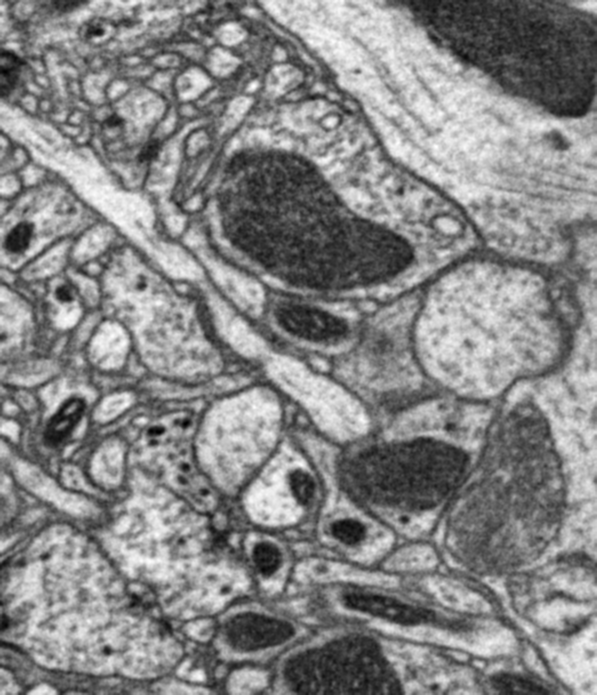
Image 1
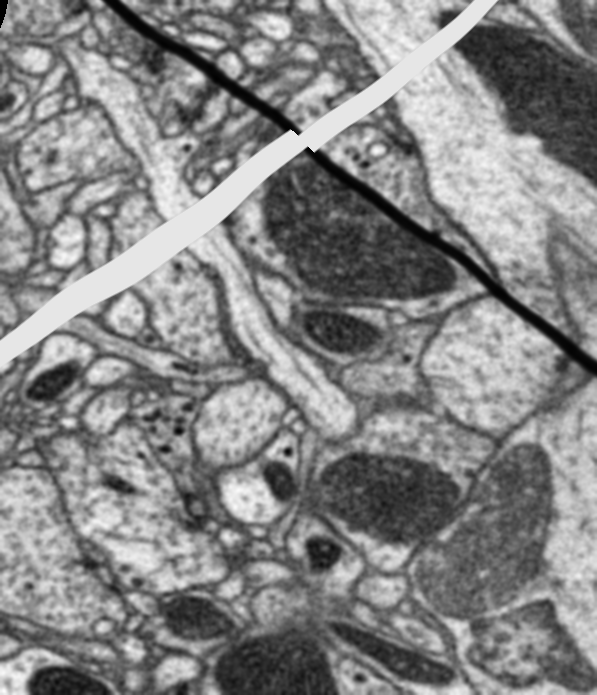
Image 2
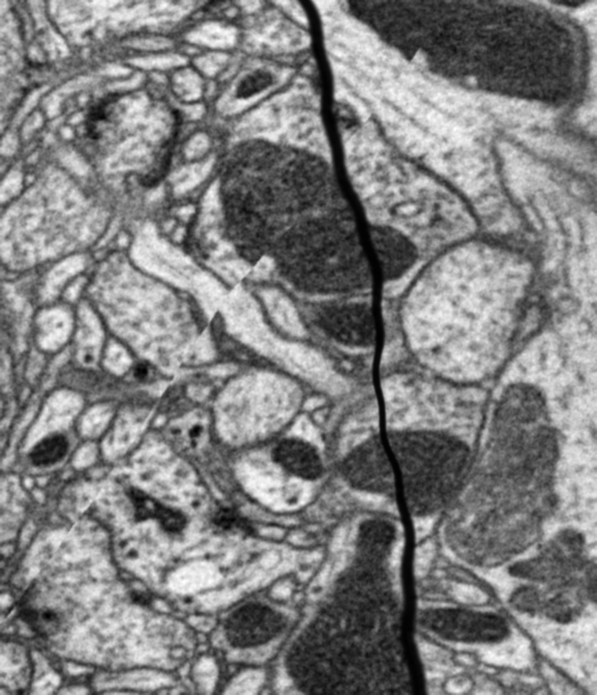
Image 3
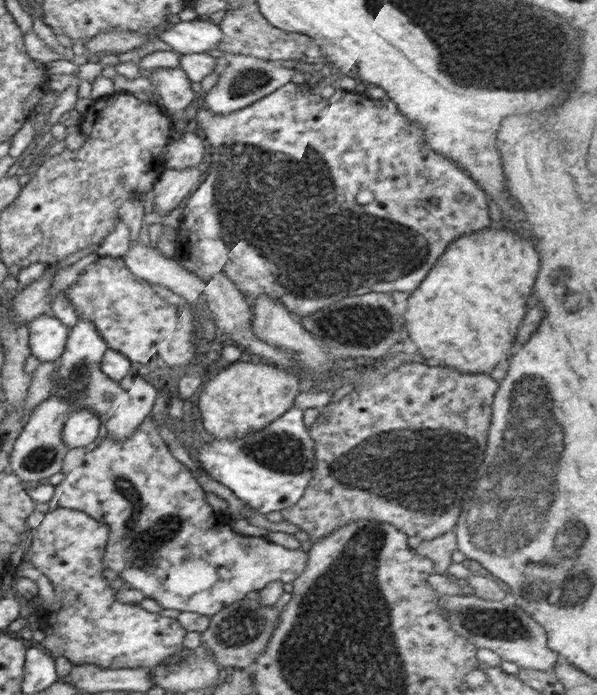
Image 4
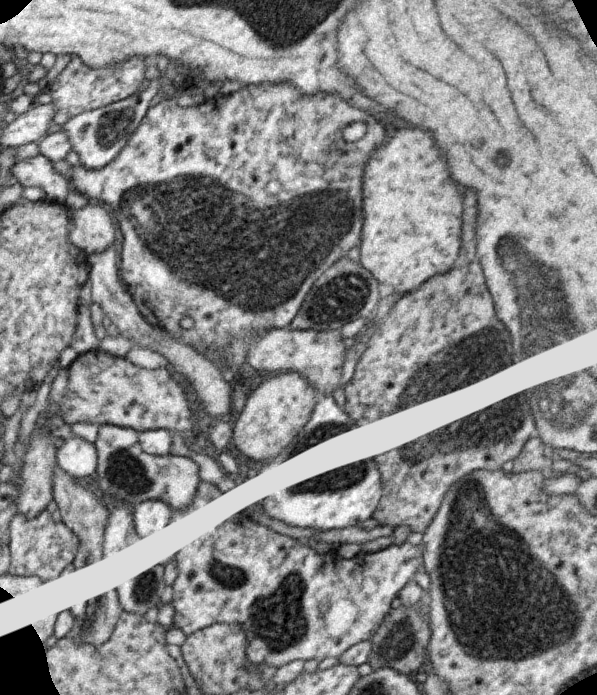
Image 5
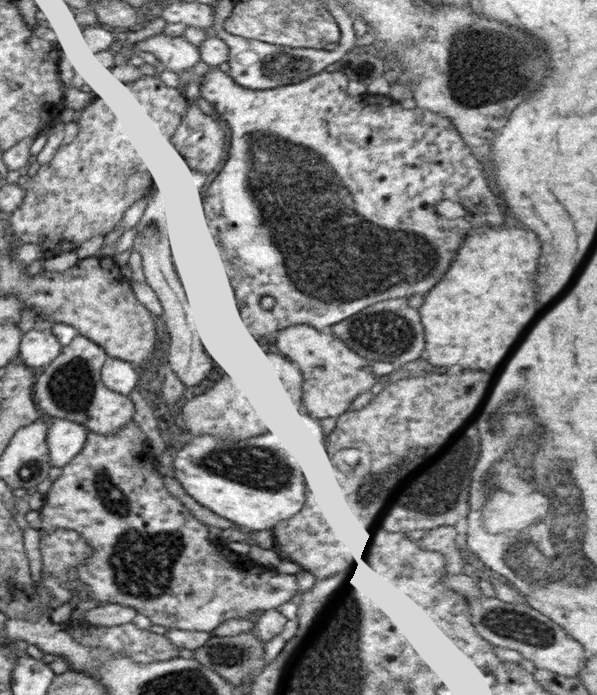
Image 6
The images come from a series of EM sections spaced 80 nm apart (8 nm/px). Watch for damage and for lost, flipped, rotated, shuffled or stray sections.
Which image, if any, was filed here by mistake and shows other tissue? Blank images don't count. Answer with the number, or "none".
none

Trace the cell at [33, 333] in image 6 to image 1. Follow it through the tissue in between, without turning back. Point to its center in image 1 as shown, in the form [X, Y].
[64, 307]

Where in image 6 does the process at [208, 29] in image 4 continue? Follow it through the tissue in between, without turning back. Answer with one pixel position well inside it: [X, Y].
[201, 16]

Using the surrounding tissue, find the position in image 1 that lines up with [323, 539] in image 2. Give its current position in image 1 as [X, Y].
[352, 525]

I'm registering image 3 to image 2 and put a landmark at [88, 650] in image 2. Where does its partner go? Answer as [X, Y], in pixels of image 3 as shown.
[165, 681]

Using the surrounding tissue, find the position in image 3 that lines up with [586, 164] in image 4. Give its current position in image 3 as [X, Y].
[578, 167]

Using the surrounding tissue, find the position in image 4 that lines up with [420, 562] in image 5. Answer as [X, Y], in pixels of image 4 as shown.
[293, 575]

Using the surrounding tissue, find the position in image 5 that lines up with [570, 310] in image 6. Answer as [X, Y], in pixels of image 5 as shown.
[511, 170]

